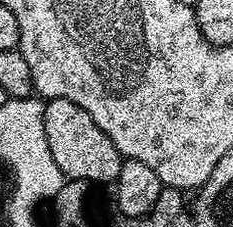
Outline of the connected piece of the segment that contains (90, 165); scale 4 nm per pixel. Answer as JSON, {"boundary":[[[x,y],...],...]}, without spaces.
{"boundary":[[[50,99],[45,103],[43,113],[43,129],[47,133],[47,145],[51,149],[51,157],[55,157],[55,165],[66,177],[66,180],[78,179],[90,185],[96,183],[116,184],[119,177],[123,157],[115,145],[111,145],[111,137],[95,125],[94,119],[75,101],[66,99]]]}

